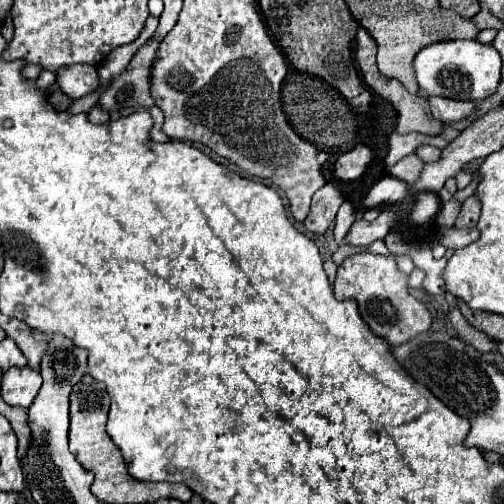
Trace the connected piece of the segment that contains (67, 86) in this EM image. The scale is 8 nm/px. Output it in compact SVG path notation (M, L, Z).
M73 64L57 68L57 84L71 98L81 98L99 86L97 68L93 64Z

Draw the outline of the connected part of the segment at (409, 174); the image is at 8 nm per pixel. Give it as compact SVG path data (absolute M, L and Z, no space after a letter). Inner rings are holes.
M407 154L399 162L395 162L393 166L389 166L389 172L395 178L399 178L399 180L403 180L403 182L407 182L411 186L417 180L421 168L423 168L423 162L415 154Z

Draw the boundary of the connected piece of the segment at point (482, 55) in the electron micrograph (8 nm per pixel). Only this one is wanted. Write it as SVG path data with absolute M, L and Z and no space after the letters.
M445 40L429 44L417 52L413 58L413 74L419 92L425 96L481 102L491 96L501 82L501 58L491 44L481 44L477 40Z

